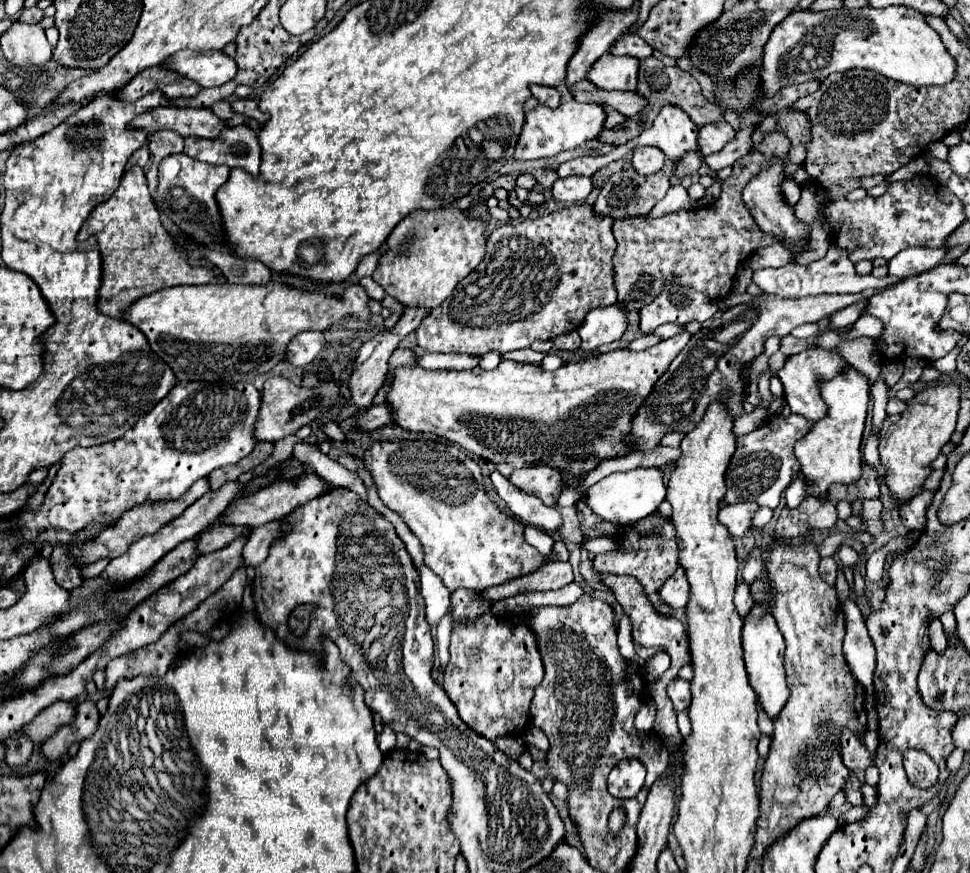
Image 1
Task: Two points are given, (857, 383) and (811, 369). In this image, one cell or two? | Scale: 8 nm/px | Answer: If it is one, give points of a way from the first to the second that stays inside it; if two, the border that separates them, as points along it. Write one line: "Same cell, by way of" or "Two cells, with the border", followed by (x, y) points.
Two cells, with the border (825, 415), (827, 407), (822, 397), (820, 397), (818, 381), (820, 379), (830, 380), (838, 375), (838, 373), (845, 371), (847, 366), (849, 366)

